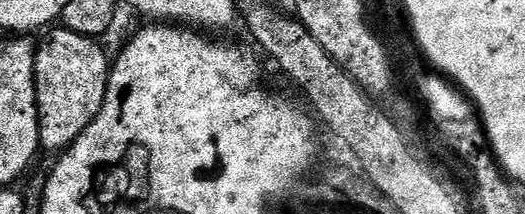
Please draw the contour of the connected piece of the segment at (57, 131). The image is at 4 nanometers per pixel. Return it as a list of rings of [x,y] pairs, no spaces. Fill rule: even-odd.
[[[67,29],[49,30],[48,40],[39,44],[36,52],[36,104],[40,114],[40,145],[46,152],[63,153],[72,146],[90,124],[98,117],[108,92],[110,55],[99,47],[96,39],[87,39]]]

